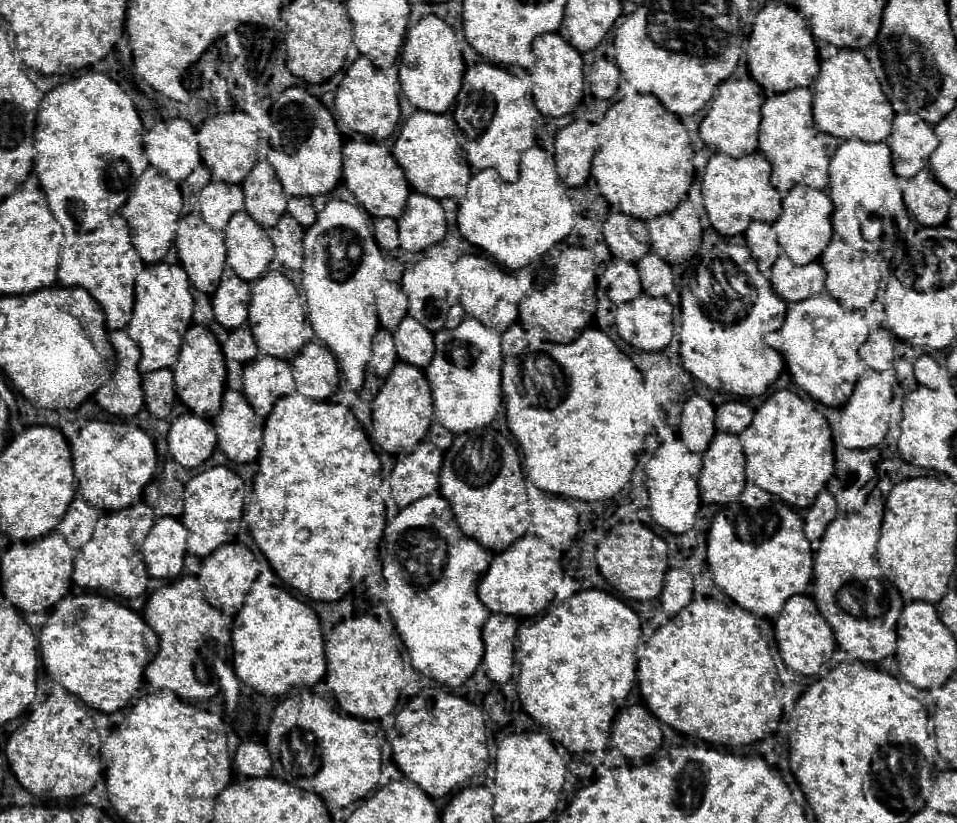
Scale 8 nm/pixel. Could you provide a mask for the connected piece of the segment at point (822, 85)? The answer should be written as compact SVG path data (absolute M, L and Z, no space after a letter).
M825 45L817 57L817 77L813 81L813 125L817 131L837 139L883 141L891 129L893 107L881 95L873 71L869 71L859 49Z

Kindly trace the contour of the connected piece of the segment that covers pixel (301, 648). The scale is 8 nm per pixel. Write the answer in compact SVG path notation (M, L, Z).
M265 585L245 597L245 605L235 617L231 665L237 679L265 695L275 695L283 687L312 687L326 677L325 640L317 613L307 602L289 597L281 587Z

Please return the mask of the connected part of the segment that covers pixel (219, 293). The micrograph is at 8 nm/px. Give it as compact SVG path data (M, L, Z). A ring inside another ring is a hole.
M225 269L221 281L211 299L217 323L225 329L235 329L247 317L251 289L245 281L241 281L231 269Z

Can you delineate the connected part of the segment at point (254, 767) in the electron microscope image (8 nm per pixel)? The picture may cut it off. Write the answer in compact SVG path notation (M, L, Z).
M245 741L235 749L235 765L237 769L247 775L247 777L257 777L263 775L269 769L269 759L267 751L261 743L257 741Z

